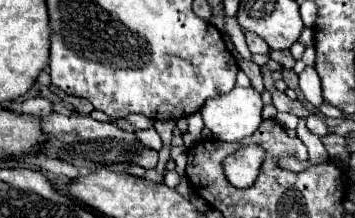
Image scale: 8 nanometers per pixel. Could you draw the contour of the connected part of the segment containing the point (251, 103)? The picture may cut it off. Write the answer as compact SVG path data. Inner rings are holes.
M234 88L220 98L206 100L200 110L206 128L222 142L252 136L262 124L262 100L254 88Z

